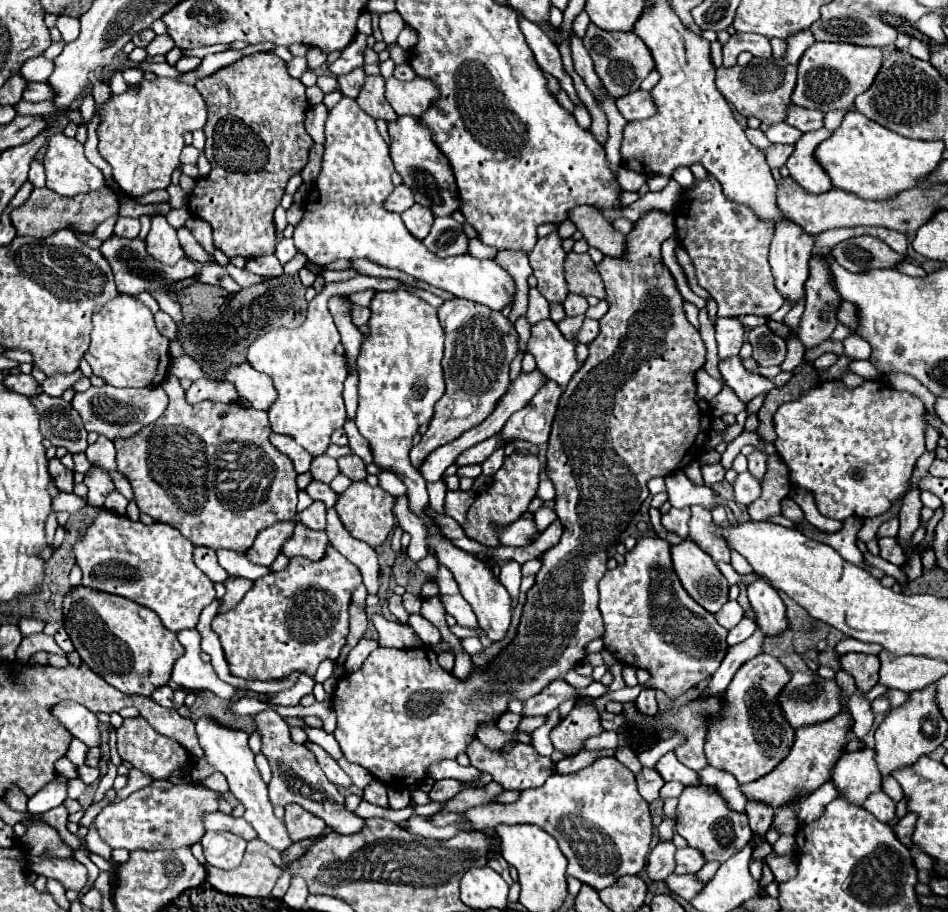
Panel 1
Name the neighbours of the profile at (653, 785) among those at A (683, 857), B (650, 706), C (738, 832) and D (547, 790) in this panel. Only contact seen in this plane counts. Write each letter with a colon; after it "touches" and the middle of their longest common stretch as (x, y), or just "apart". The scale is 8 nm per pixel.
A: apart
B: apart
C: apart
D: touches (638, 792)

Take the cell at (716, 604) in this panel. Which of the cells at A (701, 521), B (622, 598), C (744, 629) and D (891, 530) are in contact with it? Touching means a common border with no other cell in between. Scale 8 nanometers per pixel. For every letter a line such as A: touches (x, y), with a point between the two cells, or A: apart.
A: touches (703, 549)
B: touches (683, 586)
C: apart
D: apart

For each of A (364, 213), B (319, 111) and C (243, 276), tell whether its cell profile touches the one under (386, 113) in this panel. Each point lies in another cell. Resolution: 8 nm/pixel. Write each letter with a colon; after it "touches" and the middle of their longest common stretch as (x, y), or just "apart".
A: touches (364, 112)
B: apart
C: apart

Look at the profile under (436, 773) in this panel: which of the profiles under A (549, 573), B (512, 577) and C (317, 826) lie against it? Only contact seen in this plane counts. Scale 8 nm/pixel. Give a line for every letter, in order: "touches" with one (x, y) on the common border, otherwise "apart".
A: touches (436, 762)
B: apart
C: apart

